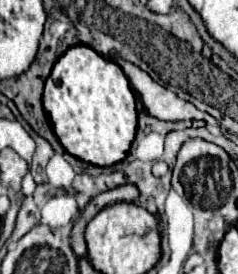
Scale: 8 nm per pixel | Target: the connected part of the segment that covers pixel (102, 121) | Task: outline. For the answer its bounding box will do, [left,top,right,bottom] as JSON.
[44,45,136,165]

